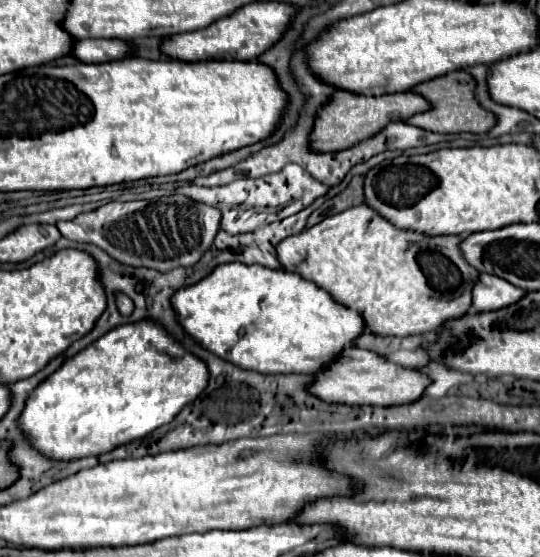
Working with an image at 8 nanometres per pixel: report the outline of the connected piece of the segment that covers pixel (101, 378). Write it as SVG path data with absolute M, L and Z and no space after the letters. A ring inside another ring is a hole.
M139 321L139 325L121 325L111 329L109 333L105 333L103 337L99 337L95 343L91 343L89 347L85 347L83 351L79 351L75 357L67 359L55 373L51 373L47 379L43 379L27 397L25 401L25 409L17 419L19 431L25 435L27 443L41 453L45 459L51 461L77 461L83 457L99 457L103 453L113 451L119 445L131 443L133 439L141 439L145 435L149 435L151 431L155 431L161 425L167 425L173 421L173 417L179 413L179 409L183 409L187 403L191 403L207 385L207 367L193 357L191 353L187 353L177 341L173 341L173 337L167 337L167 333L163 333L163 329L159 329L159 325L151 325L151 321Z

